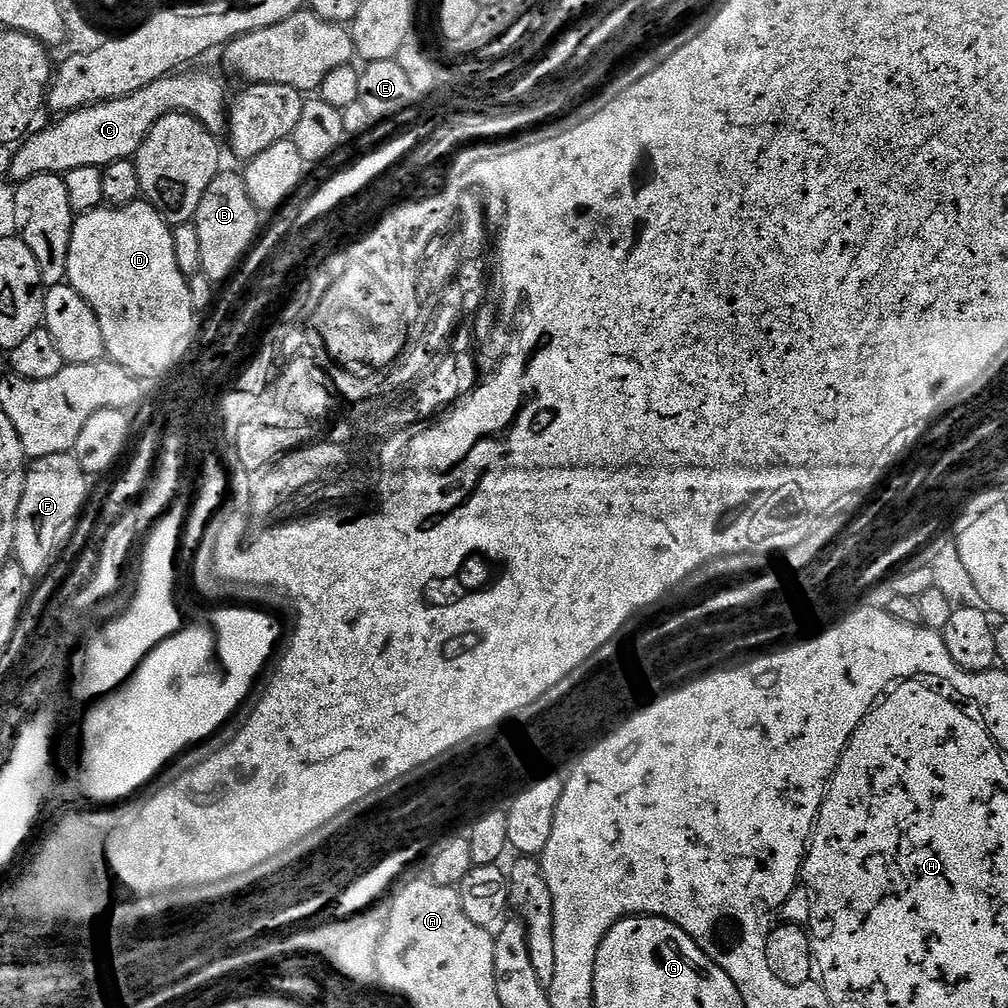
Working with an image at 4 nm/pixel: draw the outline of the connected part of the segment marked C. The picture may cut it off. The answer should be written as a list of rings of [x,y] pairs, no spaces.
[[[192,70],[163,76],[150,82],[150,86],[142,86],[142,90],[117,100],[75,108],[72,112],[63,113],[41,132],[33,131],[16,148],[11,179],[19,182],[47,172],[63,174],[78,166],[94,166],[103,170],[110,162],[133,159],[150,130],[154,130],[160,119],[171,112],[184,112],[200,120],[202,126],[213,134],[223,133],[228,127],[230,107],[230,95],[223,78],[212,72],[188,71]]]

